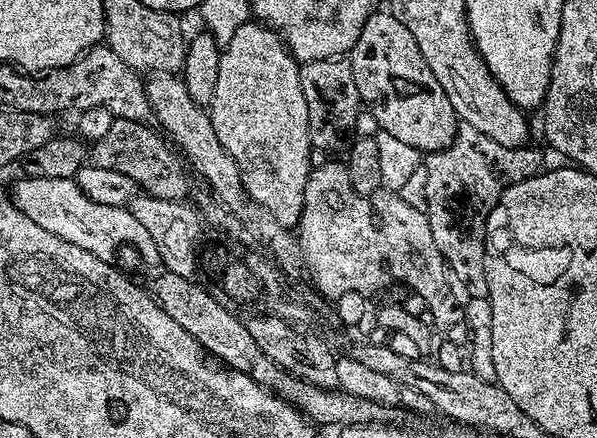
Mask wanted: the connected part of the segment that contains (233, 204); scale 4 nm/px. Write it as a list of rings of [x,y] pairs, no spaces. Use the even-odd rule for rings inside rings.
[[[155,73],[145,82],[145,86],[153,118],[156,121],[158,119],[157,124],[165,130],[172,141],[174,139],[173,144],[181,150],[192,169],[194,164],[195,171],[210,184],[207,185],[209,192],[213,193],[217,201],[231,213],[245,214],[245,209],[251,208],[252,202],[242,189],[236,163],[228,155],[228,151],[224,151],[216,135],[216,127],[212,127],[209,112],[198,105],[196,99],[192,99],[192,95],[188,95],[188,87],[182,82],[181,76],[173,73]]]

